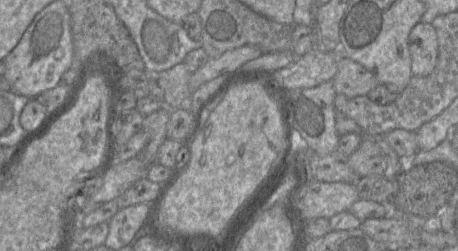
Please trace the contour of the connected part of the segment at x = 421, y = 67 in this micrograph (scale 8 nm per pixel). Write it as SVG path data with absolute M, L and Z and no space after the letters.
M417 23L409 33L411 74L427 76L438 60L438 37L431 23Z

